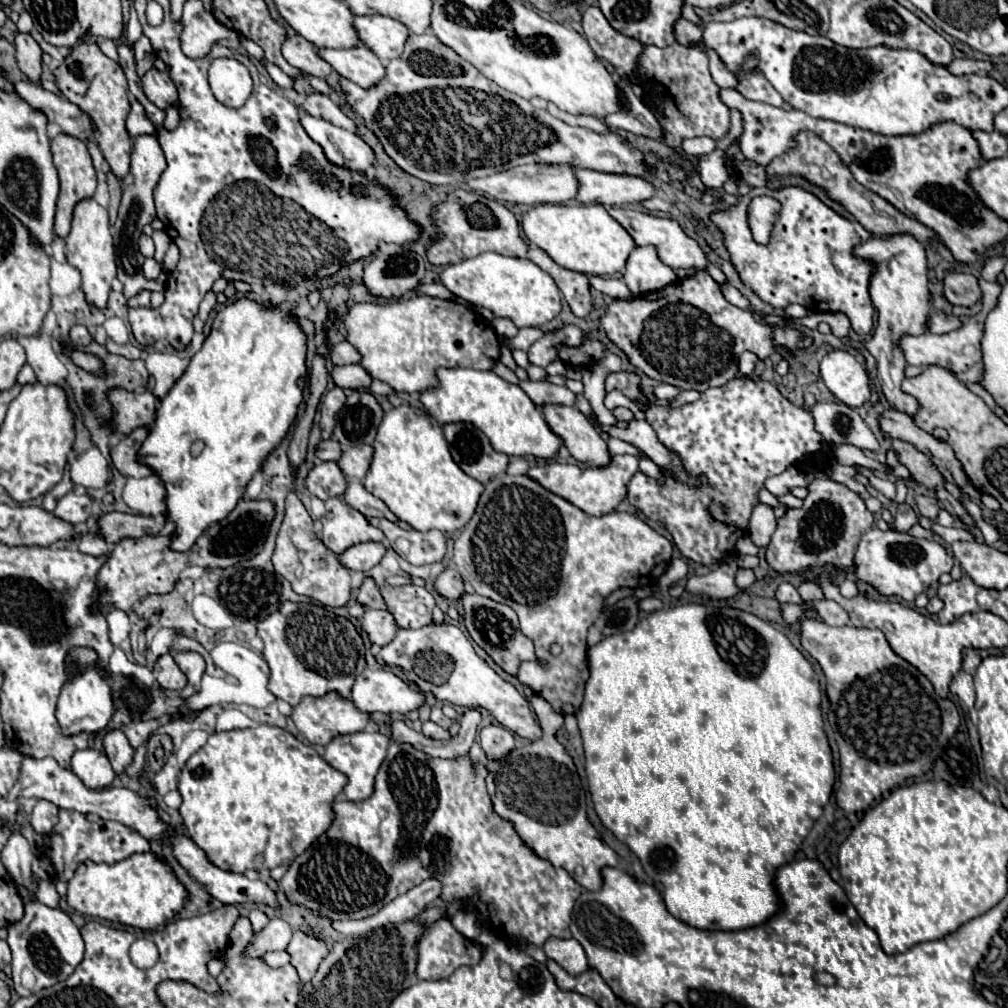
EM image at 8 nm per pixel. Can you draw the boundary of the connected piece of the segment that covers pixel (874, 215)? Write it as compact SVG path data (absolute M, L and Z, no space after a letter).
M801 132L797 136L797 146L791 148L789 152L777 156L777 160L773 160L769 166L767 166L767 176L773 178L773 176L783 176L783 174L799 174L803 178L807 178L809 182L821 186L827 190L827 194L841 202L869 232L873 232L875 236L881 236L881 238L889 238L889 236L895 236L895 234L909 234L913 238L917 238L919 242L927 242L927 244L933 244L933 242L939 242L939 236L923 226L921 222L913 220L913 218L907 218L905 214L901 214L893 204L889 204L887 200L883 200L881 196L877 196L875 192L869 192L865 186L857 184L857 180L853 178L851 170L841 162L839 154L829 146L825 144L817 134L813 132Z

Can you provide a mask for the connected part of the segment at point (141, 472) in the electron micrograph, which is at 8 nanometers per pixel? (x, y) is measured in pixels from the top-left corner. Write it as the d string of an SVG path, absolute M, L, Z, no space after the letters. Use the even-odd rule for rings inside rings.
M143 426L143 428L137 428L133 430L127 438L123 438L113 450L111 450L111 458L113 458L113 464L115 468L123 474L123 476L133 476L133 478L143 478L143 476L149 476L153 474L153 470L145 464L141 464L137 460L137 452L143 444L143 440L147 438L149 434L149 426Z

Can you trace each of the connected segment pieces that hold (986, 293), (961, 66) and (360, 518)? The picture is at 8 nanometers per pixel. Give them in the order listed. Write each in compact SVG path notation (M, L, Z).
M982 278L978 279L978 282L981 290L983 290L981 312L967 318L961 330L949 332L945 336L937 336L937 334L931 334L931 332L921 334L921 336L903 336L901 348L905 352L907 364L915 364L915 366L935 364L935 366L941 366L941 368L953 372L965 384L979 384L983 380L985 366L983 366L983 356L981 356L981 338L983 338L983 330L985 330L985 318L997 306L997 298L1001 294L1001 284L999 282L988 282Z
M955 58L953 64L947 66L953 74L961 76L961 74L983 74L983 72L991 72L995 68L993 62L987 60L973 60L973 58Z
M329 498L325 506L327 514L321 518L321 540L335 554L343 554L347 548L359 542L381 542L385 538L381 536L379 528L371 526L365 516L359 510L351 508L343 498Z

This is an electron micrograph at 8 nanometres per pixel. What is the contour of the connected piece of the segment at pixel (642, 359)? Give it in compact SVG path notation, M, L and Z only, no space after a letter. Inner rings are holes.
M697 270L653 294L613 300L599 318L599 330L649 378L679 390L697 392L733 380L739 374L737 362L745 350L757 352L757 356L765 360L779 346L795 354L813 344L813 340L795 326L767 326L757 322L751 312L729 304L721 286L705 270Z

